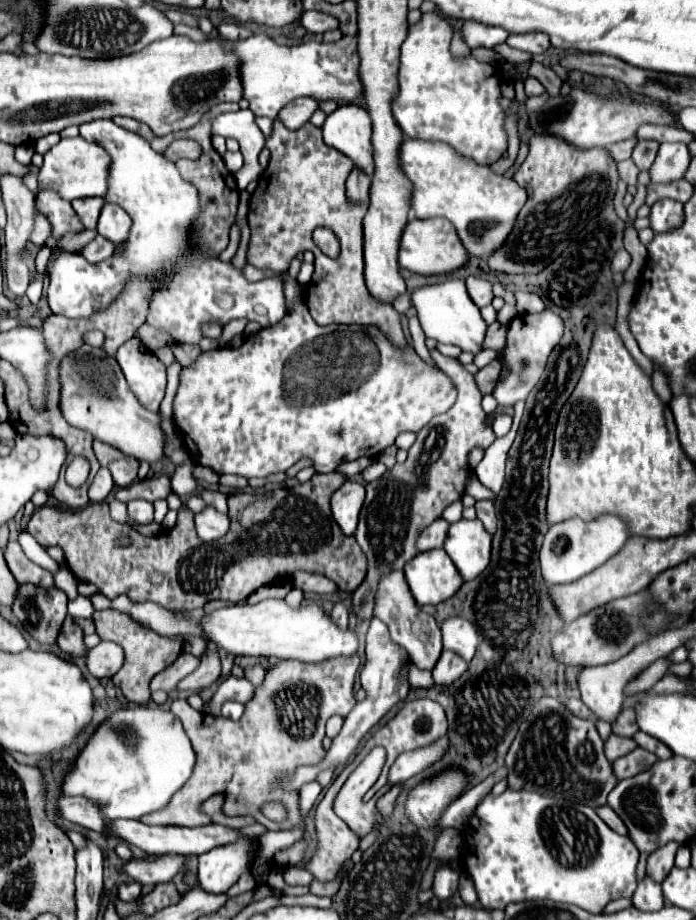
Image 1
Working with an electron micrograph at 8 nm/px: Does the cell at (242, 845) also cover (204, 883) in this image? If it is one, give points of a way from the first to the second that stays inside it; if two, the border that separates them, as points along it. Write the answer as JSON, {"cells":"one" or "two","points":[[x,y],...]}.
{"cells":"one","points":[[217,870],[210,883]]}

